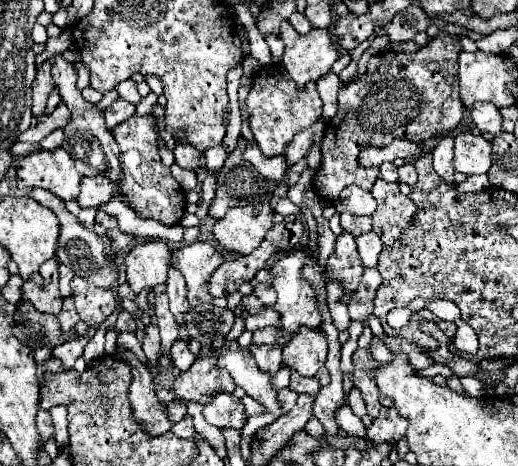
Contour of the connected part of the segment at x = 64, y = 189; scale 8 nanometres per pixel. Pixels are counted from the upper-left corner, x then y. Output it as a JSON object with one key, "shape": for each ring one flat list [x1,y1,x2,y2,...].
{"shape":[[64,148,34,150,18,166,18,188,44,188,64,202,76,200,82,174]]}

